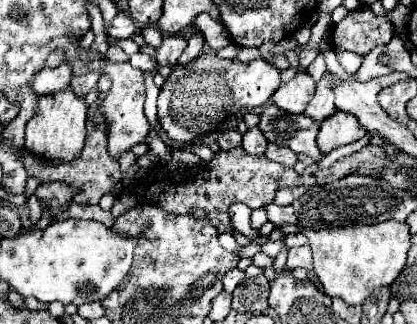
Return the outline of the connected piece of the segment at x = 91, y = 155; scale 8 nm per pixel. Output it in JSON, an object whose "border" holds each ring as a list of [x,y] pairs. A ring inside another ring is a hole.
{"border":[[[100,108],[88,118],[88,136],[84,150],[76,156],[72,162],[40,162],[40,158],[32,158],[28,150],[20,150],[20,162],[24,162],[24,168],[28,170],[30,178],[36,178],[38,182],[66,182],[72,188],[74,202],[78,204],[98,204],[98,200],[114,188],[114,184],[120,182],[120,166],[118,160],[108,154],[106,144],[106,132],[104,132],[104,114]]]}

